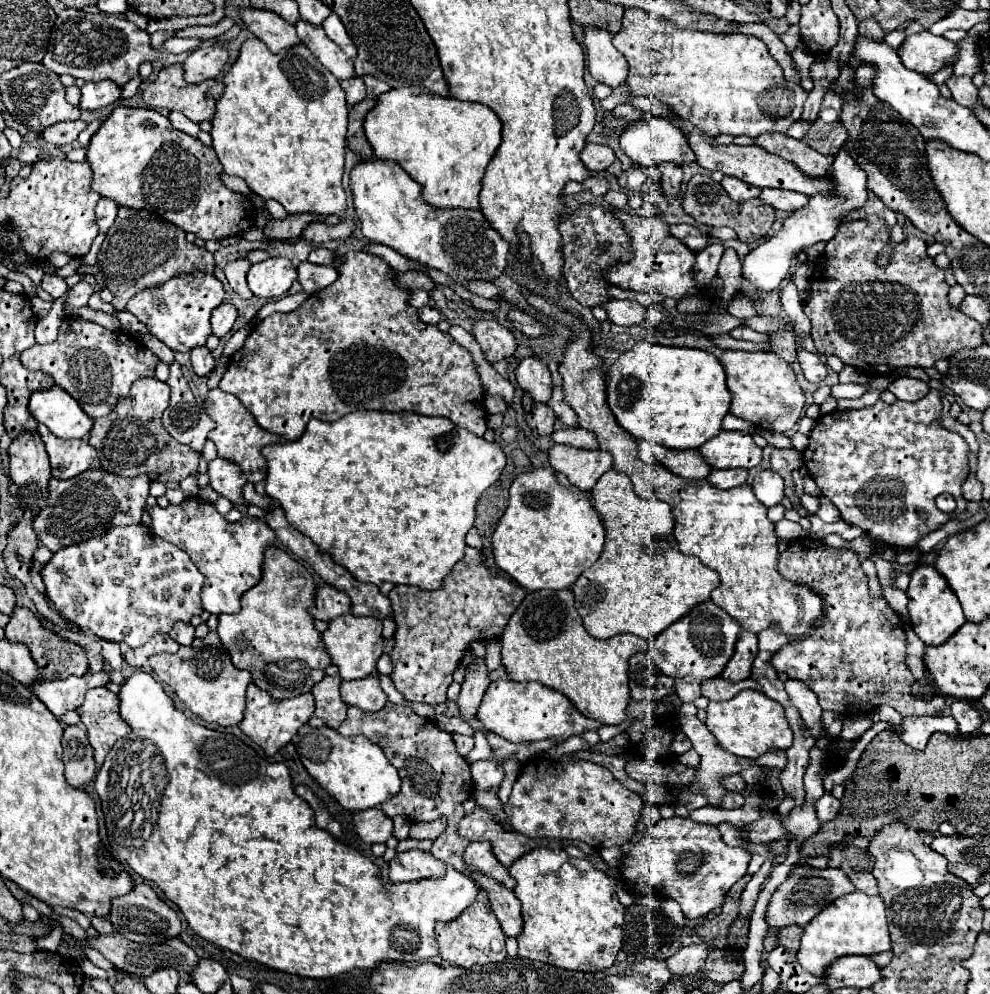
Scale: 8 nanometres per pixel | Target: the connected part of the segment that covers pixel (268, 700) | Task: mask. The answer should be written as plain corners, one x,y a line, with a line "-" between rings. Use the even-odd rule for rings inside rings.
249,684
247,688
247,708
245,718
239,722
239,728
243,734
247,734
255,744
259,744
269,756
273,756
277,750
281,750
285,744
289,744
299,732
299,728
313,716
315,712
315,700
311,694
301,694
297,698
289,700
275,700
255,684

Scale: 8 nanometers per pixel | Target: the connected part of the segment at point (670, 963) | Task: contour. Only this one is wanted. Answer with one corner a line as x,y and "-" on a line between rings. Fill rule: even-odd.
691,944
665,960
667,970
673,976
697,976
703,970
707,958
707,944

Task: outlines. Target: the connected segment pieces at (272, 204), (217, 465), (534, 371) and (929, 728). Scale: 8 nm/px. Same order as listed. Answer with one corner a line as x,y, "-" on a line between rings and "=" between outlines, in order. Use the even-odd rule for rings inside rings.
265,200
265,208
271,212
271,216
273,218
277,218
277,220
285,220
285,218
289,218
289,213
277,200
=
215,458
209,462
209,484
215,492
231,500
233,504
245,504
241,496
241,488
247,482
243,472
239,472
239,466
235,462
227,462
223,458
=
523,358
515,370
519,386
537,402
547,402
553,392
553,378
549,366
539,358
=
919,716
919,718
903,718
903,724
897,726
903,730
903,742
915,750
923,750
931,734
943,732
951,738
965,738
959,736
959,728
955,724
955,718
949,716

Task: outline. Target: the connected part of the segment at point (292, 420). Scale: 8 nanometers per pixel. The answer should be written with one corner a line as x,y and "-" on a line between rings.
363,250
341,254
341,258
339,258
339,278
331,286
311,294
297,310
293,310
289,314
277,312
277,314
271,314
269,318
255,324
255,330
249,332
249,336
245,340
245,346
229,358
229,364
227,364
227,370
221,378
221,382
219,382
219,388
223,392
229,392
229,394
237,396
245,404
245,408
253,414
253,418
257,420
257,424
261,428
265,428
267,432
275,432
275,434
283,436
285,440
301,438
303,432
305,432
305,426
311,418
325,420
325,422
335,422
341,416
345,416
349,412
355,412
355,410
385,410
385,412
409,410
409,412
417,412
417,414
423,414
423,416
445,416
445,418
453,420
455,424
459,424
461,428
465,428
465,430
469,430
477,436
483,436
485,430
487,430
487,422
485,422
487,412
483,408
483,398
485,396
483,396
481,380
479,380
479,374
475,370
471,354
463,346
459,346
447,332
441,332
433,324
421,322
419,320
419,310
409,304
409,298
411,298
411,290
401,286
401,282
397,280
397,272
383,258
367,254

